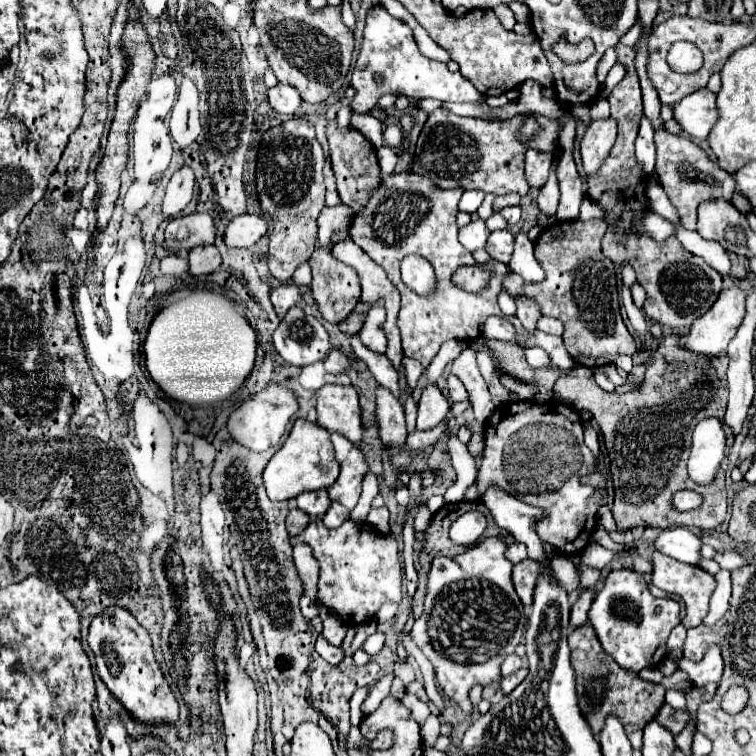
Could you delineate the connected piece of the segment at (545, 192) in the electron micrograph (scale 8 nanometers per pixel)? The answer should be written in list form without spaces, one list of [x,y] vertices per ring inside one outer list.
[[[551,174],[547,184],[539,190],[537,202],[539,202],[539,210],[549,214],[551,216],[549,222],[553,222],[555,220],[555,210],[557,210],[557,204],[559,204],[559,186],[557,186],[557,180],[555,180],[555,174]]]

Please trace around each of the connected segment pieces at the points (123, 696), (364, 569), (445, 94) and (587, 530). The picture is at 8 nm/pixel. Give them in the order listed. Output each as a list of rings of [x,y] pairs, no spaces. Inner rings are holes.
[[[109,606],[91,620],[89,638],[95,666],[107,688],[123,702],[123,706],[141,722],[169,722],[179,718],[179,704],[171,692],[161,666],[157,664],[147,630],[121,606]]]
[[[313,518],[307,524],[307,530],[303,530],[303,534],[297,534],[295,538],[291,538],[291,544],[299,544],[305,542],[311,546],[313,556],[319,560],[319,598],[321,602],[333,612],[337,614],[345,626],[353,626],[357,628],[359,624],[363,624],[365,620],[371,620],[377,610],[385,604],[385,602],[401,602],[401,580],[403,580],[403,570],[399,564],[399,556],[397,556],[397,542],[391,536],[381,536],[377,530],[373,530],[367,522],[353,522],[347,520],[343,522],[339,528],[329,530],[323,526],[321,518]]]
[[[382,6],[371,8],[371,14],[367,15],[363,33],[361,52],[355,62],[351,86],[355,88],[355,98],[351,102],[353,110],[367,112],[371,110],[383,94],[405,94],[409,98],[437,98],[443,102],[485,102],[487,98],[475,90],[475,86],[465,80],[457,72],[449,72],[445,64],[425,58],[413,40],[411,30],[405,28],[405,24],[397,18],[393,18]],[[379,72],[385,76],[383,86],[377,86],[373,82],[373,74]]]
[[[509,402],[499,406],[485,424],[485,456],[477,476],[479,492],[485,492],[487,486],[497,484],[505,492],[513,494],[521,502],[539,506],[545,510],[547,518],[539,522],[537,534],[543,542],[549,542],[559,552],[577,554],[589,542],[593,528],[597,524],[597,510],[603,504],[599,492],[593,486],[583,484],[581,478],[593,472],[593,454],[583,442],[583,424],[577,410],[569,406],[559,406],[559,402]]]

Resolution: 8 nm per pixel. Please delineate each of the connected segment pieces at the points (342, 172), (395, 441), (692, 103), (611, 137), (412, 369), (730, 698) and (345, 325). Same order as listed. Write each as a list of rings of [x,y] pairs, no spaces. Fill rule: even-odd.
[[[331,120],[327,124],[327,142],[329,142],[329,150],[331,150],[331,164],[333,164],[333,172],[337,178],[339,198],[353,212],[359,212],[371,198],[373,190],[379,188],[379,184],[381,184],[381,168],[379,168],[379,162],[375,156],[375,148],[359,130],[351,128],[351,126],[339,130],[335,120]],[[359,154],[365,154],[365,156],[359,158]]]
[[[377,388],[377,418],[385,448],[401,448],[407,440],[403,404],[391,396],[387,388]]]
[[[699,88],[681,102],[673,104],[675,120],[689,136],[695,136],[699,140],[705,140],[709,136],[711,128],[717,124],[719,118],[715,98],[717,98],[715,92]]]
[[[613,118],[595,120],[589,124],[581,140],[581,156],[587,176],[599,172],[599,166],[603,166],[607,154],[611,152],[611,146],[615,144],[615,136],[617,136],[617,122]]]
[[[403,358],[403,366],[407,372],[407,382],[409,382],[409,392],[413,392],[413,388],[417,386],[417,378],[423,372],[423,366],[419,366],[419,362],[411,360],[411,358]]]
[[[731,688],[723,698],[723,708],[727,712],[739,712],[745,706],[745,700],[747,700],[747,694],[743,688]]]
[[[359,300],[357,306],[355,306],[355,310],[345,318],[345,322],[339,322],[339,328],[341,328],[345,334],[349,334],[349,336],[351,336],[351,334],[357,334],[357,332],[361,330],[361,326],[363,326],[363,320],[365,320],[369,308],[371,308],[371,306],[367,306],[363,300]]]

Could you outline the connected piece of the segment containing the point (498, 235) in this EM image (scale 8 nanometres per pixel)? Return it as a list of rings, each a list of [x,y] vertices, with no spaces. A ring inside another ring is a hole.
[[[497,230],[491,232],[485,244],[485,250],[489,252],[489,256],[497,262],[509,264],[511,254],[513,254],[513,234],[509,230]]]

